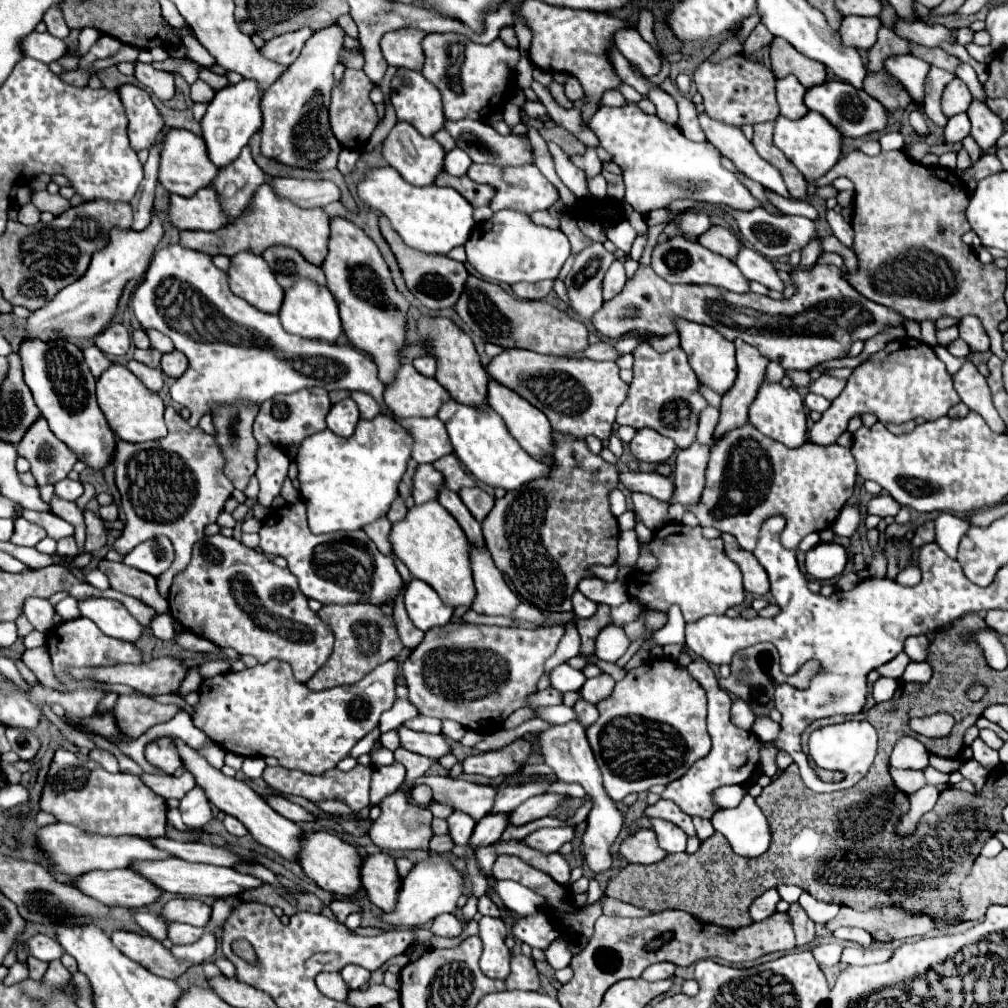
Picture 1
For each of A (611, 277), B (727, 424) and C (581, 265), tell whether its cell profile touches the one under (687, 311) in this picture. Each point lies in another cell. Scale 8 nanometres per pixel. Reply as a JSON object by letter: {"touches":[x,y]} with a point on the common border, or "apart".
{"A":{"touches":[616,293]},"B":{"touches":[754,346]},"C":{"touches":[597,311]}}

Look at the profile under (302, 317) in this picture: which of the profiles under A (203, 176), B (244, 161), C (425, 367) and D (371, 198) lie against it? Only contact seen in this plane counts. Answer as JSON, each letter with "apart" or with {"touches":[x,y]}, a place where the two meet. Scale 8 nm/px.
{"A":"apart","B":"apart","C":"apart","D":"apart"}

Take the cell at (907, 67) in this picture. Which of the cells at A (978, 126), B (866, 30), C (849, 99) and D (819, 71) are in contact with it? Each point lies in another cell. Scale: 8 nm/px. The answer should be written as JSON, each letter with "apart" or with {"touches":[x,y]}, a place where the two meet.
{"A":"apart","B":"apart","C":"apart","D":"apart"}

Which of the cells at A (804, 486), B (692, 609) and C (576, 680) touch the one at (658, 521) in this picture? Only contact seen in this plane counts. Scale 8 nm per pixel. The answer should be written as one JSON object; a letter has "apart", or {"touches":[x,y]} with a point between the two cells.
{"A":{"touches":[667,513]},"B":{"touches":[661,526]},"C":"apart"}

